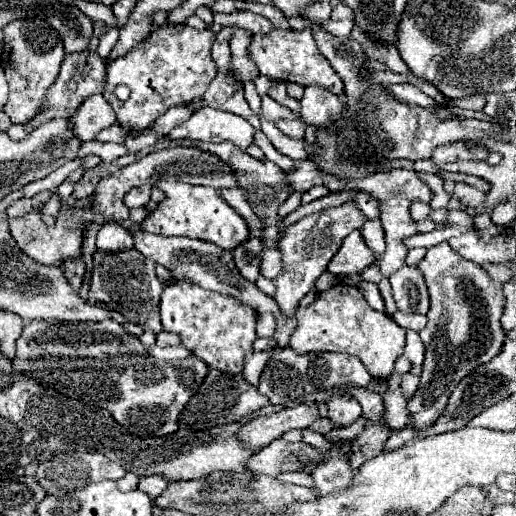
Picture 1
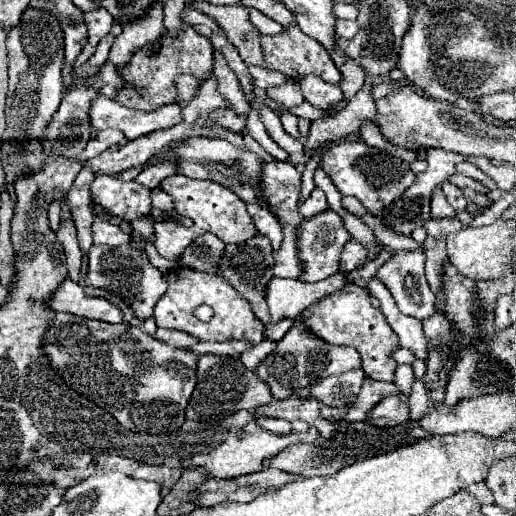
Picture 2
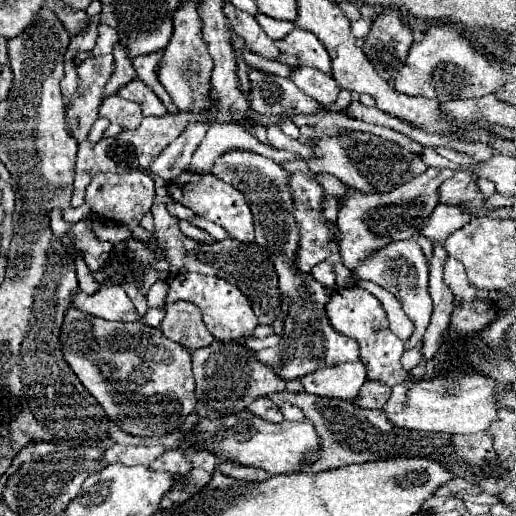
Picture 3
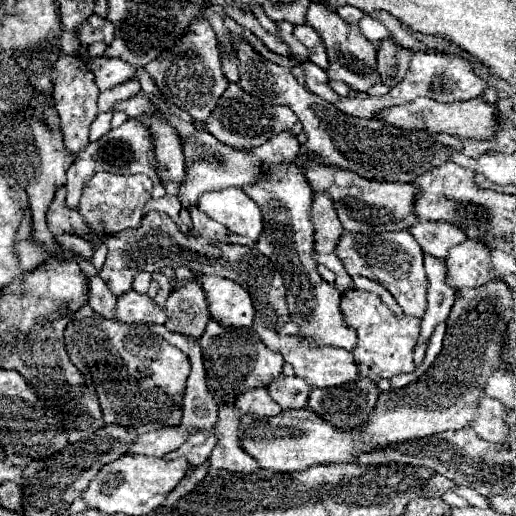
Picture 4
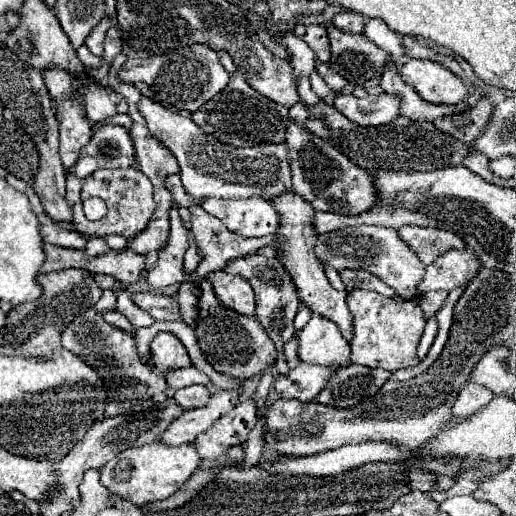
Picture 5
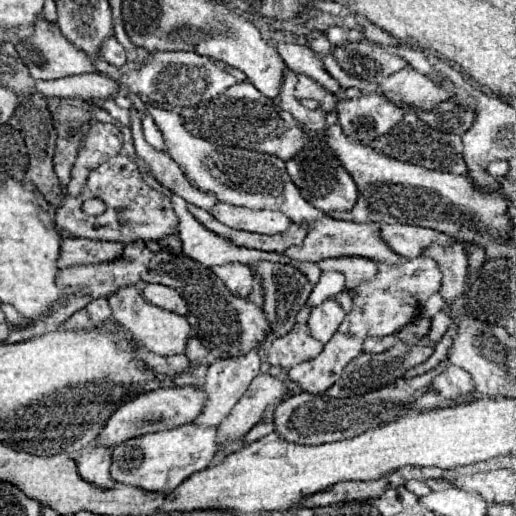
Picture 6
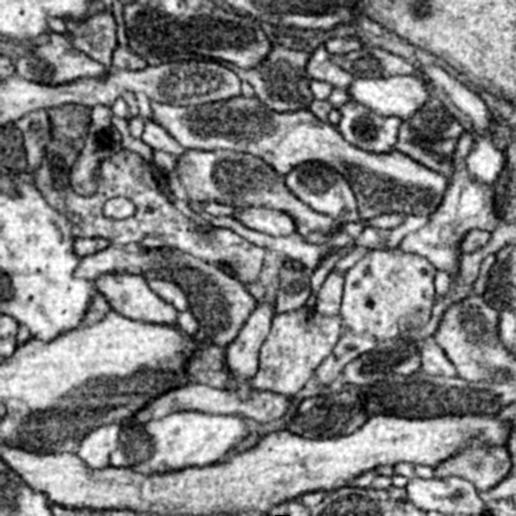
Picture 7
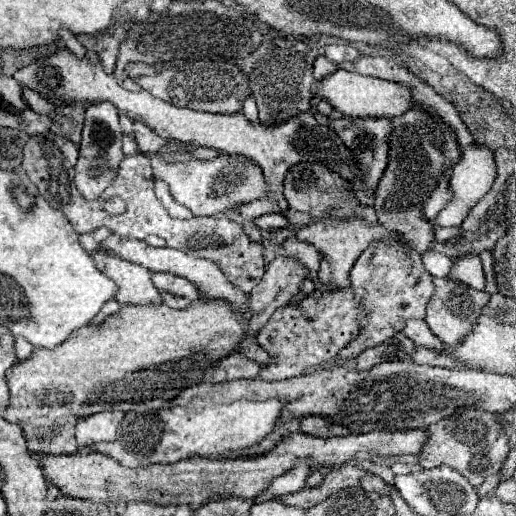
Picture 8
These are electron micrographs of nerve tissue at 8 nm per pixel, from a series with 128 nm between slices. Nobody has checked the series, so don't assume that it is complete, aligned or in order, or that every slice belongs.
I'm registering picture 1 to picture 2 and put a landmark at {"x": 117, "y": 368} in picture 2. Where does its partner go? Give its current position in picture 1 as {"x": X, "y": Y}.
{"x": 117, "y": 368}

